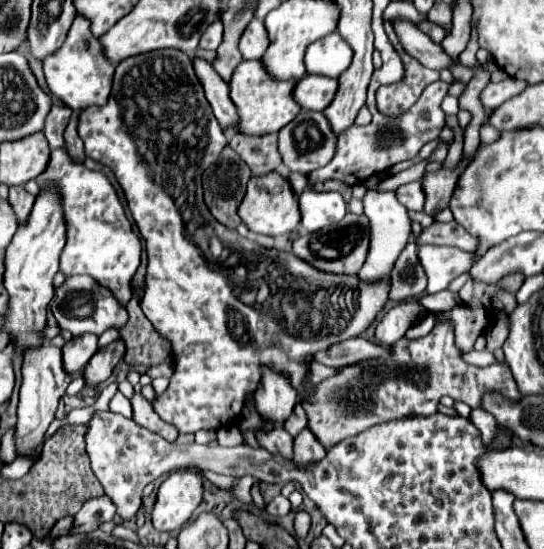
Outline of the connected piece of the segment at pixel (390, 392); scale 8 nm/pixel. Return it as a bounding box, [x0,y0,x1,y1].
[303,325,521,451]

